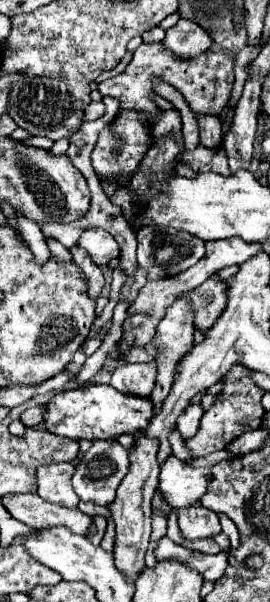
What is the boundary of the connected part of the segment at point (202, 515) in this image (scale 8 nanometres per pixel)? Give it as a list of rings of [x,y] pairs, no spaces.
[[[190,506],[188,510],[180,510],[178,524],[182,530],[182,536],[186,540],[198,540],[198,538],[212,538],[222,532],[220,520],[216,512],[200,506]]]

